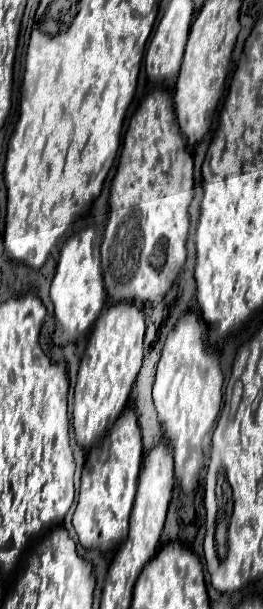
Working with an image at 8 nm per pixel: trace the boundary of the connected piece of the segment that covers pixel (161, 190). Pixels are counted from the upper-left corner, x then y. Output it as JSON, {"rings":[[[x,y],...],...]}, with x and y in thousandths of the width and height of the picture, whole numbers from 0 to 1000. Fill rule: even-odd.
{"rings":[[[593,146],[570,153],[502,189],[487,215],[471,222],[471,241],[441,274],[441,287],[418,307],[418,356],[388,396],[388,452],[395,471],[426,494],[494,498],[593,498],[616,494],[654,465],[669,461],[707,429],[707,389],[722,376],[715,337],[730,330],[738,307],[738,268],[707,248],[707,232],[669,205],[654,153]]]}

